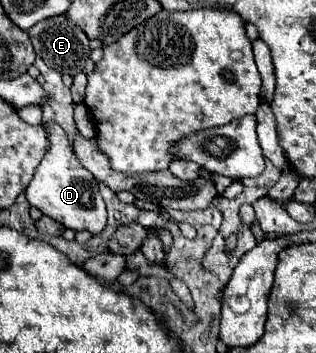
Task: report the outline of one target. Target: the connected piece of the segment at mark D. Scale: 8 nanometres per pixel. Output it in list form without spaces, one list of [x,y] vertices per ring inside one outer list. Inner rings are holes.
[[[48,121],[44,125],[44,131],[46,131],[46,137],[50,139],[48,151],[42,163],[36,167],[34,177],[30,179],[28,187],[24,189],[28,203],[40,209],[44,215],[56,219],[58,223],[64,223],[64,227],[68,229],[74,229],[74,231],[88,229],[92,235],[100,233],[106,225],[106,207],[104,207],[102,195],[98,193],[98,181],[76,159],[70,147],[68,135],[58,123]]]

